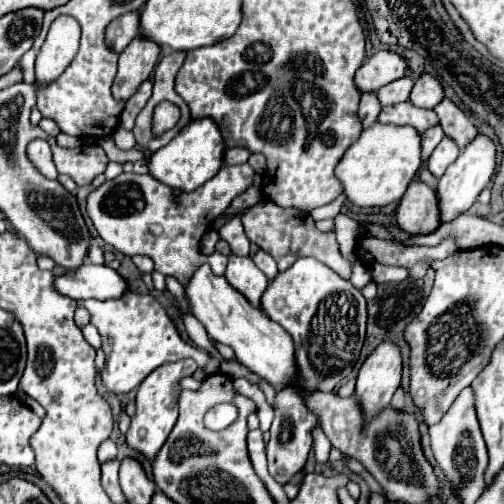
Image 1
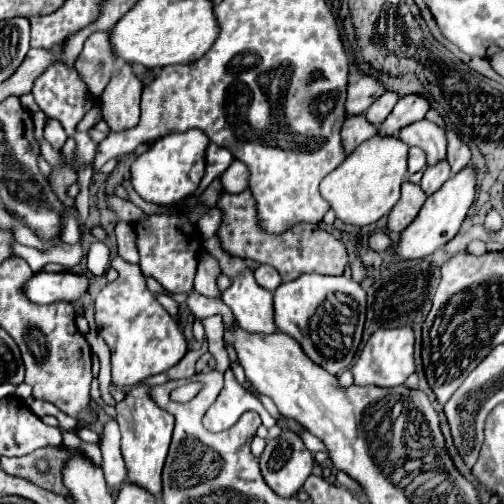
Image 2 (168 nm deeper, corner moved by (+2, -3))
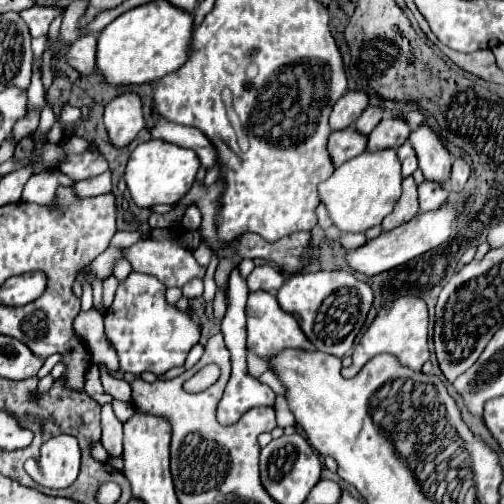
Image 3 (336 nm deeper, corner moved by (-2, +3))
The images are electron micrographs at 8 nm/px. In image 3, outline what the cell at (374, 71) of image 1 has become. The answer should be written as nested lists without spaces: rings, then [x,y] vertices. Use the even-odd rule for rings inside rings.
[[[348,91],[340,101],[336,101],[332,115],[330,115],[330,125],[334,131],[338,129],[346,129],[348,125],[352,125],[356,121],[356,117],[360,117],[360,113],[368,107],[368,93],[364,91]]]

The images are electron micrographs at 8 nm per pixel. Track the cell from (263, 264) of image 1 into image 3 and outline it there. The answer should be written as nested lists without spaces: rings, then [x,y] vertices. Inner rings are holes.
[[[262,265],[262,267],[256,267],[250,275],[248,275],[248,289],[250,291],[270,291],[270,293],[276,293],[282,283],[284,283],[284,277],[280,271],[276,271],[274,267],[270,265]]]

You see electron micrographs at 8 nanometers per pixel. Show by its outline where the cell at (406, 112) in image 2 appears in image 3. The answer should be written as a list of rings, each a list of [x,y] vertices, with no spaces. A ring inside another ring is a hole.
[[[394,115],[392,121],[380,121],[376,129],[368,135],[368,151],[380,151],[380,149],[398,149],[402,143],[406,143],[410,135],[410,125],[404,117]]]

